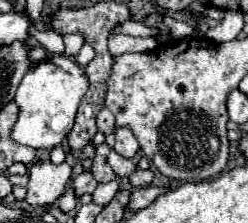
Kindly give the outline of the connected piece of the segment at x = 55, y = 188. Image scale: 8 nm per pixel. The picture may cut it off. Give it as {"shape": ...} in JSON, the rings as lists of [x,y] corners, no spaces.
{"shape":[[[51,161],[35,163],[29,169],[29,185],[25,201],[33,207],[51,205],[63,195],[69,179],[71,179],[71,165],[67,161],[63,161],[61,165],[55,165]]]}

